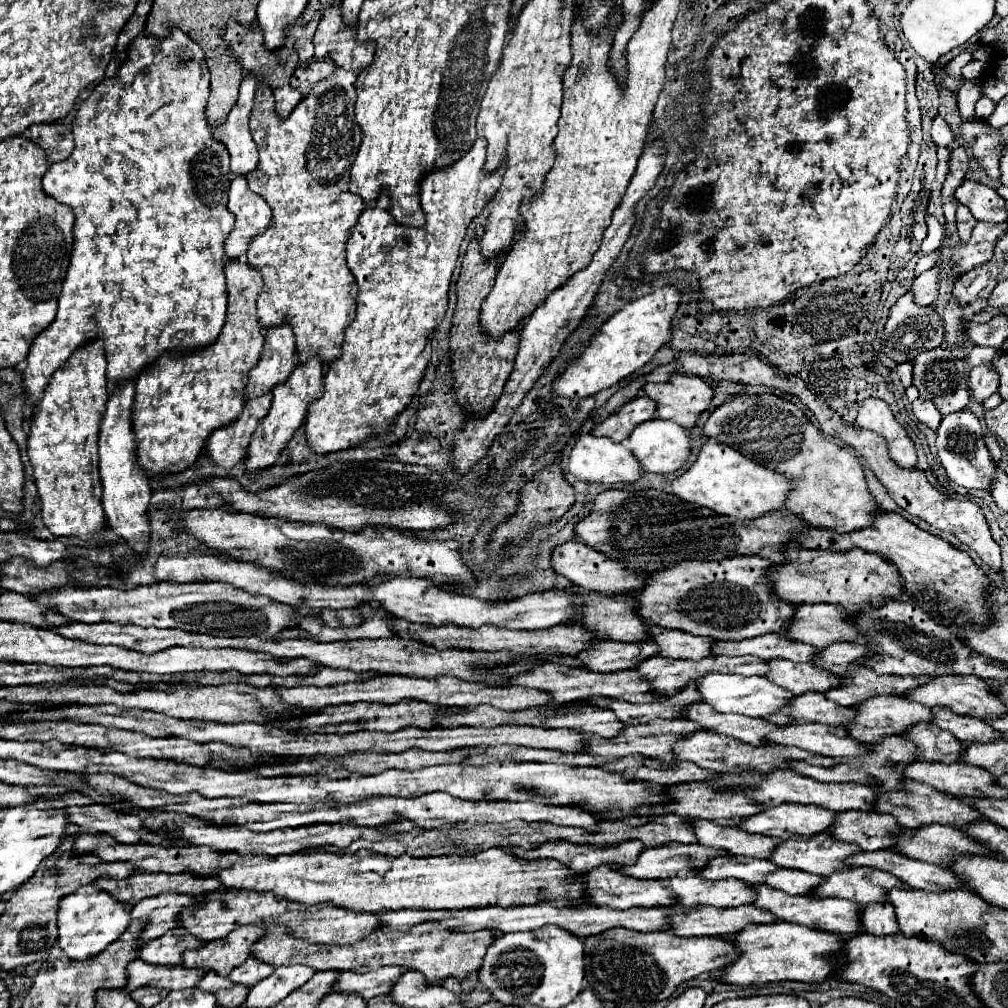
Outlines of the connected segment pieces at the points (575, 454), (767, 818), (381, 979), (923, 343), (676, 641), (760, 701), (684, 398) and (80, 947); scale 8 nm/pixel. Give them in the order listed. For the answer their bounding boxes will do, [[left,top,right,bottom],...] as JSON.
[[566,433,642,483],[740,805,836,839],[334,967,408,999],[882,291,944,363],[648,627,714,659],[698,673,794,717],[642,375,712,429],[58,885,130,961]]

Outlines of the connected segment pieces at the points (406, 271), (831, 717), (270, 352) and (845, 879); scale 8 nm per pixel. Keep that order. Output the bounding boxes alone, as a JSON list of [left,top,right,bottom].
[[304,139,502,455],[784,693,856,727],[246,325,296,399],[812,867,912,905]]

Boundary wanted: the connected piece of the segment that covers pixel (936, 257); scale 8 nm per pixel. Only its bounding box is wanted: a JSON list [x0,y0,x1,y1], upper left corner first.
[915,247,942,276]

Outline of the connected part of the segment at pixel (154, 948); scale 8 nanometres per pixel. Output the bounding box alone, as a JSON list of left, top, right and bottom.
[140,927,204,965]

